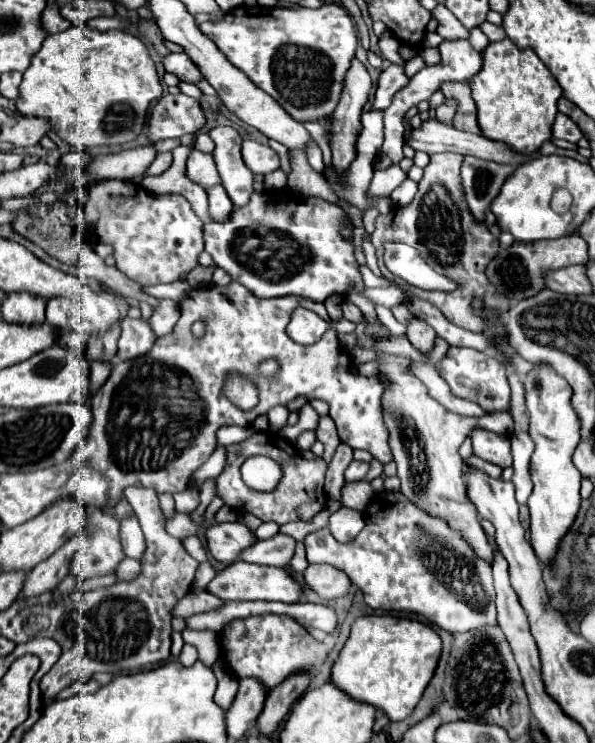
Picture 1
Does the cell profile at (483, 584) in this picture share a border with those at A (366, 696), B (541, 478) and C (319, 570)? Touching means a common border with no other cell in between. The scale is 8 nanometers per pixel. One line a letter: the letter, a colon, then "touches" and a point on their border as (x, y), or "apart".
A: touches (423, 620)
B: apart
C: touches (335, 567)

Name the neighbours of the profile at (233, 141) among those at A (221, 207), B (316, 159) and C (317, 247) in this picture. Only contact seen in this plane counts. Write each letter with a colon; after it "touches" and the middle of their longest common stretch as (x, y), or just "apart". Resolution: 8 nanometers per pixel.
A: touches (228, 195)
B: apart
C: touches (247, 202)

